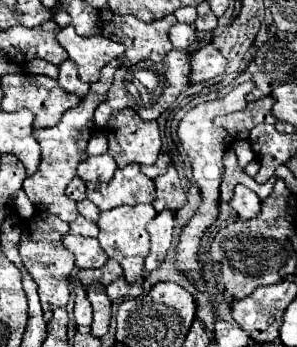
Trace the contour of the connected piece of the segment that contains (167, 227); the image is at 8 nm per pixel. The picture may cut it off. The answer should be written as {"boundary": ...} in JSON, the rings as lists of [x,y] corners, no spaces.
{"boundary":[[[162,211],[158,213],[148,225],[146,231],[150,235],[150,253],[146,257],[146,271],[154,271],[164,259],[172,243],[172,231],[174,231],[174,213]]]}

